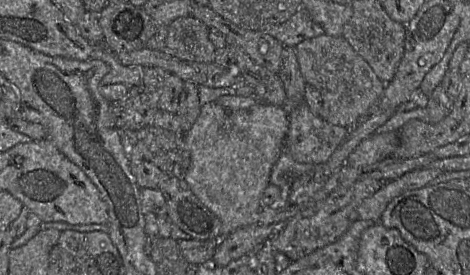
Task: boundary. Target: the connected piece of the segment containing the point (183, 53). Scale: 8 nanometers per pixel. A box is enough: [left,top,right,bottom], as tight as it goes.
[164,17,216,63]

